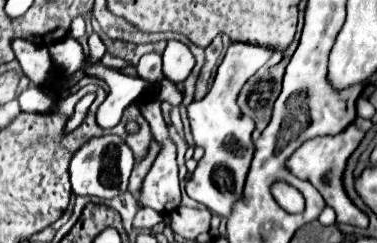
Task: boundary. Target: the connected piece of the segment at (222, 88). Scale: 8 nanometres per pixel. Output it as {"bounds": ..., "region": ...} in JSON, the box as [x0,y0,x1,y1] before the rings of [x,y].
{"bounds":[187,42,273,216],"region":[[[231,42],[207,96],[187,106],[195,144],[205,150],[205,156],[199,160],[195,172],[187,180],[187,194],[219,216],[229,216],[233,204],[243,196],[245,178],[253,158],[251,132],[255,130],[255,122],[241,112],[237,96],[243,84],[269,60],[273,52],[273,48],[261,44]]]}

